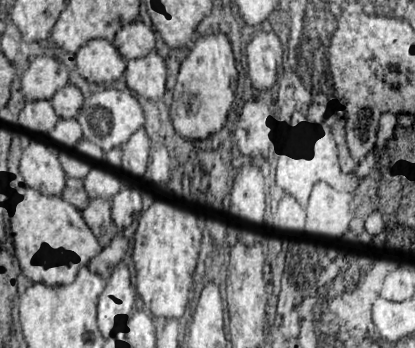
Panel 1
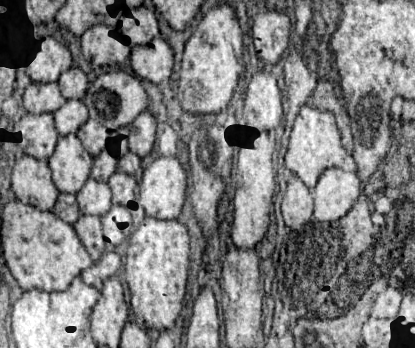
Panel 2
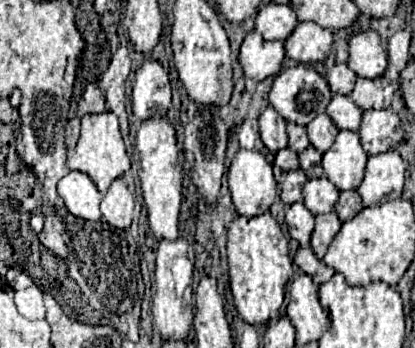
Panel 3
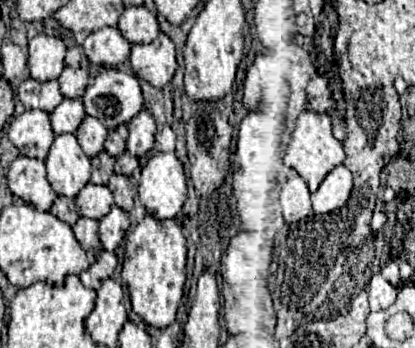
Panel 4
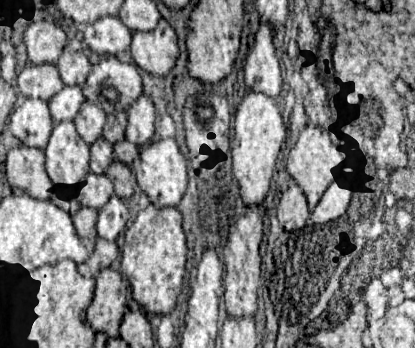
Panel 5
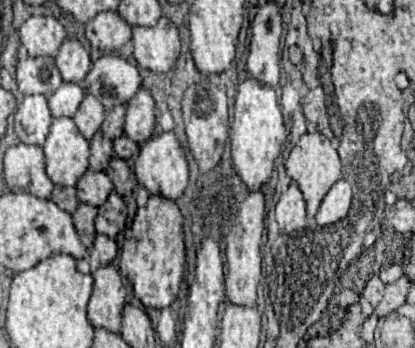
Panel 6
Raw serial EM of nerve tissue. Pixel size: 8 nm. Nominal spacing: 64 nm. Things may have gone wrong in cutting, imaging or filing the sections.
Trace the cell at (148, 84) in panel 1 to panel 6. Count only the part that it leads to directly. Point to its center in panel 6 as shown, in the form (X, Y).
(157, 48)

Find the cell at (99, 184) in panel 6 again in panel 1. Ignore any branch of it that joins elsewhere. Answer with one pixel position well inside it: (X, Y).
(103, 181)

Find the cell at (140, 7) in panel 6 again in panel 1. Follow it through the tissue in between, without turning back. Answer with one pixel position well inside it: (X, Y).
(136, 40)

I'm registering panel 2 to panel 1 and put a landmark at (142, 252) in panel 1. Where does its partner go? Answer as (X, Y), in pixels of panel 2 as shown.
(134, 272)

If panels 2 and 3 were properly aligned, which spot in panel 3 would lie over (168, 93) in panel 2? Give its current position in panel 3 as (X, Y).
(246, 93)

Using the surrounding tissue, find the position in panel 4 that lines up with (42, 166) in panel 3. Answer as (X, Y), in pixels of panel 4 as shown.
(372, 158)

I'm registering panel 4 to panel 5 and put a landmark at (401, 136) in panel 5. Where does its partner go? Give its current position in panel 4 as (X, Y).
(401, 128)

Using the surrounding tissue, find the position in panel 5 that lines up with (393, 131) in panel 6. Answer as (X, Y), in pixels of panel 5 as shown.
(393, 131)

